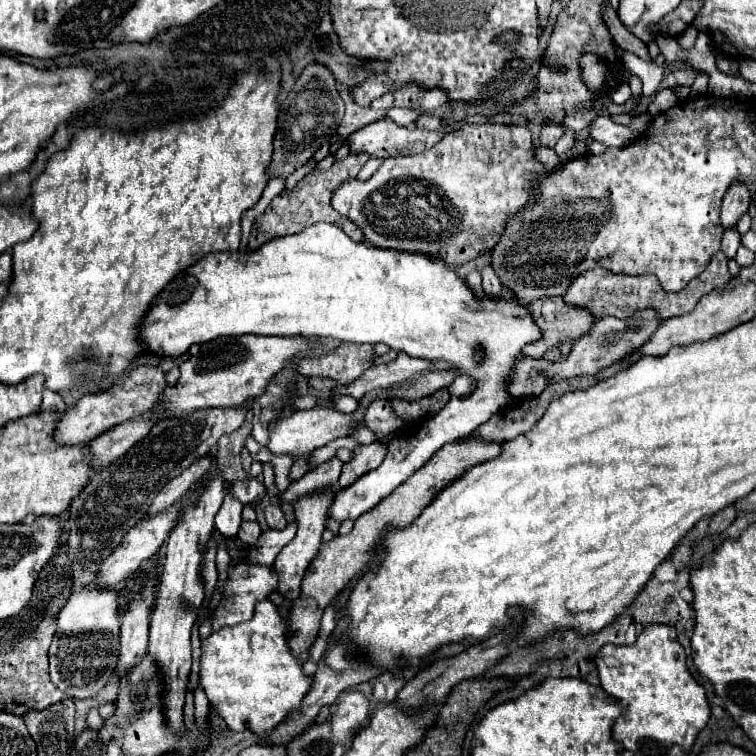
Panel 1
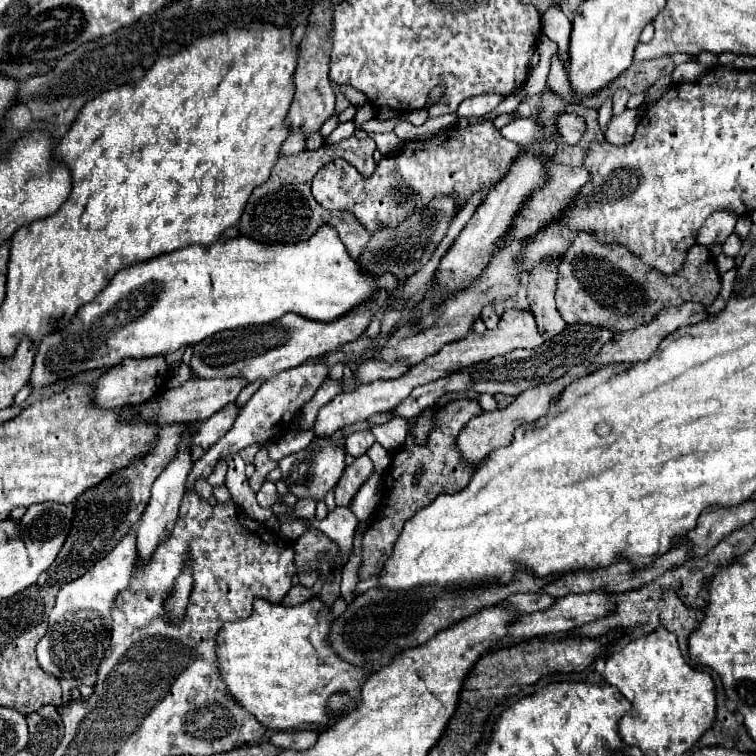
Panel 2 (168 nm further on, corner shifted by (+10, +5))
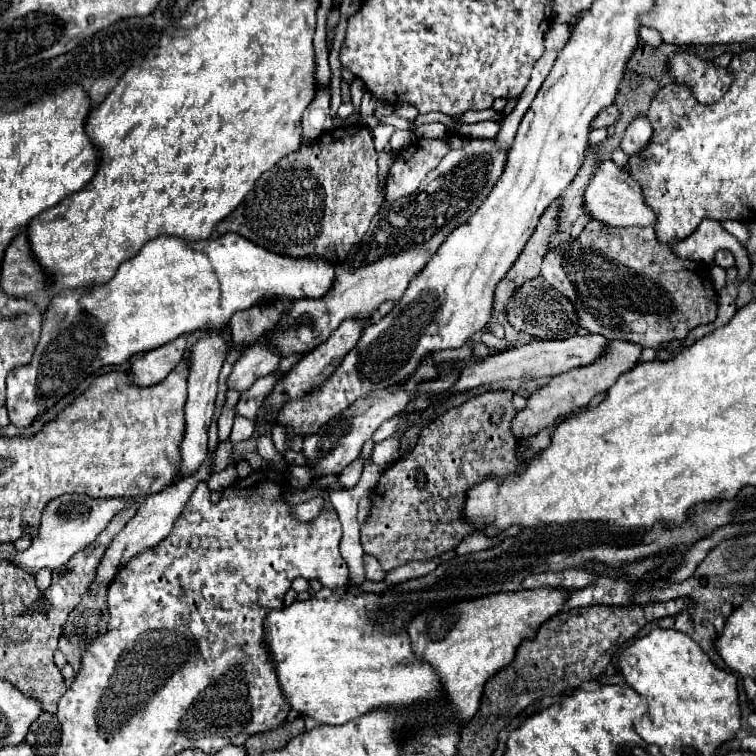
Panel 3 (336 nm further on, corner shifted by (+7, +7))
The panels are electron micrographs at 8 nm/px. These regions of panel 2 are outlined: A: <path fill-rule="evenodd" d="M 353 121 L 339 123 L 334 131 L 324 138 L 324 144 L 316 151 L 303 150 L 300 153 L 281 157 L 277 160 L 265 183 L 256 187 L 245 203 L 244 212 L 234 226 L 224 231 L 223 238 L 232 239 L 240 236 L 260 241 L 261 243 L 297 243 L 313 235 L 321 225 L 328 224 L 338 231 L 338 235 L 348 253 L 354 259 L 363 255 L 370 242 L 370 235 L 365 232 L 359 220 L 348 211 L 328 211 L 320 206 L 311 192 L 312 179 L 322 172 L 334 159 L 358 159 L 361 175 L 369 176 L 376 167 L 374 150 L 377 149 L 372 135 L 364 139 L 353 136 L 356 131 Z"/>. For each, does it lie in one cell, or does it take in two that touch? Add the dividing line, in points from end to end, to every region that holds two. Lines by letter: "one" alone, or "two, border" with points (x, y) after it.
A: two, border (352, 136), (343, 138), (335, 143), (323, 145)

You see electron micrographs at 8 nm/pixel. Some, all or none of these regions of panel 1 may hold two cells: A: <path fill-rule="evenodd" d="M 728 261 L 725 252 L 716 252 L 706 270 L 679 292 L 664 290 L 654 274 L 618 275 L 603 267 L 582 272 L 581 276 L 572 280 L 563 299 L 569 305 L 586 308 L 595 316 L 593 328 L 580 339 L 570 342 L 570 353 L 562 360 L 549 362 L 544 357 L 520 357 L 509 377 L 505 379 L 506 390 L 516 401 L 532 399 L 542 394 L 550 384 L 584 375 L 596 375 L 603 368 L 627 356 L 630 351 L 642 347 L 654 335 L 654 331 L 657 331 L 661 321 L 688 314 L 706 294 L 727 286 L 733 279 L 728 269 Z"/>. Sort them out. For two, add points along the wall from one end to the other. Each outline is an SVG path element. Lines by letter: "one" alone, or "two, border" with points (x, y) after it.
A: two, border (596, 319), (604, 316), (622, 318), (631, 315), (641, 308), (651, 307), (661, 320)

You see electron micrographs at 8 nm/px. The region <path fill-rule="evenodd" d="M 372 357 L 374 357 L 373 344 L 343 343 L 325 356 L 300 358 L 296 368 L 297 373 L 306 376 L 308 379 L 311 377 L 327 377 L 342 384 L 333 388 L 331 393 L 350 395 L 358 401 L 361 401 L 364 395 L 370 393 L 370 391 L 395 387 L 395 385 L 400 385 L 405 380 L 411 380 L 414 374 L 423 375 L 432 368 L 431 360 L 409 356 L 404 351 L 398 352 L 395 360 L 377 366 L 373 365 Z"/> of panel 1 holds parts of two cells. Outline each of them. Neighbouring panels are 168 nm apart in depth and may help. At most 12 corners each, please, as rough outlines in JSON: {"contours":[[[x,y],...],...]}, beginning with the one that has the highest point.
{"contours":[[[343,343],[300,358],[297,373],[353,384],[373,365],[373,344]],[[398,352],[370,366],[353,384],[331,393],[361,401],[366,393],[395,387],[425,374],[431,360]]]}

